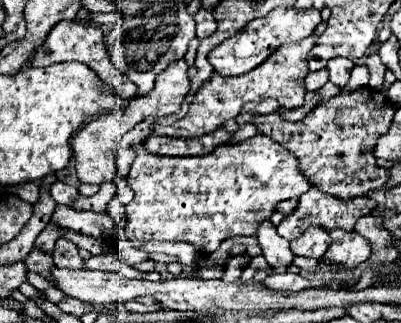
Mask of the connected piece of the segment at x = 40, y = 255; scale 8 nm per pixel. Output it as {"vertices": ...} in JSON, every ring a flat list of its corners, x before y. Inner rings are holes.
{"vertices":[[32,248,32,252,26,256,24,262,26,262,30,272,40,274,42,278,46,278,52,284,52,268,54,268,52,252,44,252,40,248]]}

